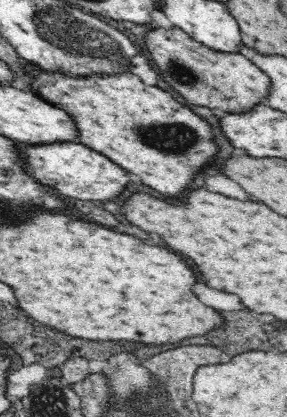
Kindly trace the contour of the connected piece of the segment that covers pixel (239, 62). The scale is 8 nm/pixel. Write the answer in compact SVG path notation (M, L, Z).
M162 27L152 28L144 35L146 45L145 56L151 60L150 63L164 83L168 83L178 95L182 95L188 103L209 107L220 114L223 113L248 113L256 109L256 105L264 104L270 91L270 78L254 65L246 56L240 52L226 53L216 51L204 44L191 39L182 29L164 29Z

